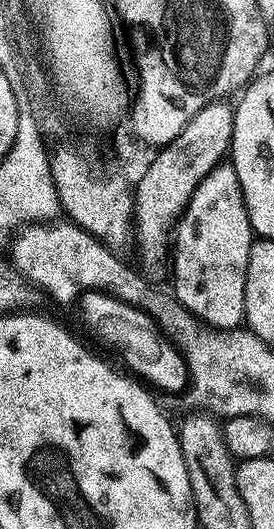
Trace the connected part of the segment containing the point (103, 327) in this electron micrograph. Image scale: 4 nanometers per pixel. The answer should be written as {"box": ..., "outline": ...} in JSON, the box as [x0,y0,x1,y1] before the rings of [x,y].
{"box":[78,291,189,393],"outline":[[[85,291],[78,300],[79,315],[90,337],[107,349],[115,349],[123,355],[124,363],[134,376],[141,378],[152,388],[169,393],[184,392],[189,384],[186,361],[173,343],[158,329],[153,318],[143,310],[101,291]]]}

